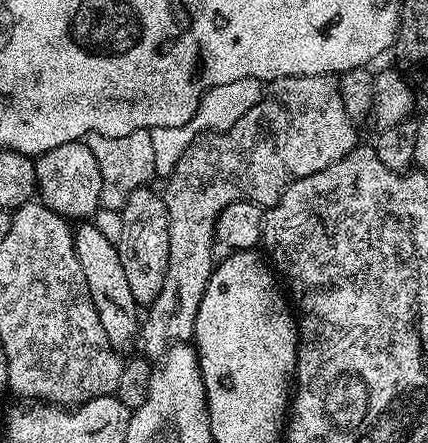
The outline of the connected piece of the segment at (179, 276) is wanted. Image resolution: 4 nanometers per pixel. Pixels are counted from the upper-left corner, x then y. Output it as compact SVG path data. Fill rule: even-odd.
M296 75L295 77L283 77L282 79L272 80L268 84L265 96L259 101L259 105L255 105L255 109L247 109L247 113L243 113L243 117L239 117L239 121L235 121L235 125L231 125L231 129L220 133L209 133L197 140L182 153L179 161L175 165L175 169L167 176L166 187L163 187L165 204L167 205L167 217L169 218L169 264L167 265L167 273L163 281L163 289L159 289L159 297L155 297L155 301L148 304L146 313L139 323L139 347L141 343L140 354L150 361L159 361L169 351L169 348L184 344L193 338L193 322L199 311L199 301L203 299L203 289L209 280L209 274L214 269L215 258L213 259L213 247L215 248L215 240L213 238L213 223L219 217L219 213L223 213L223 209L227 209L227 205L231 205L235 201L247 201L248 203L258 203L261 208L268 209L281 200L281 195L295 181L299 181L303 177L311 177L311 173L319 173L319 169L327 169L327 165L331 165L335 161L339 161L347 153L351 153L353 148L358 146L357 131L354 120L349 118L347 109L343 109L343 97L341 96L341 88L338 80L331 75Z

